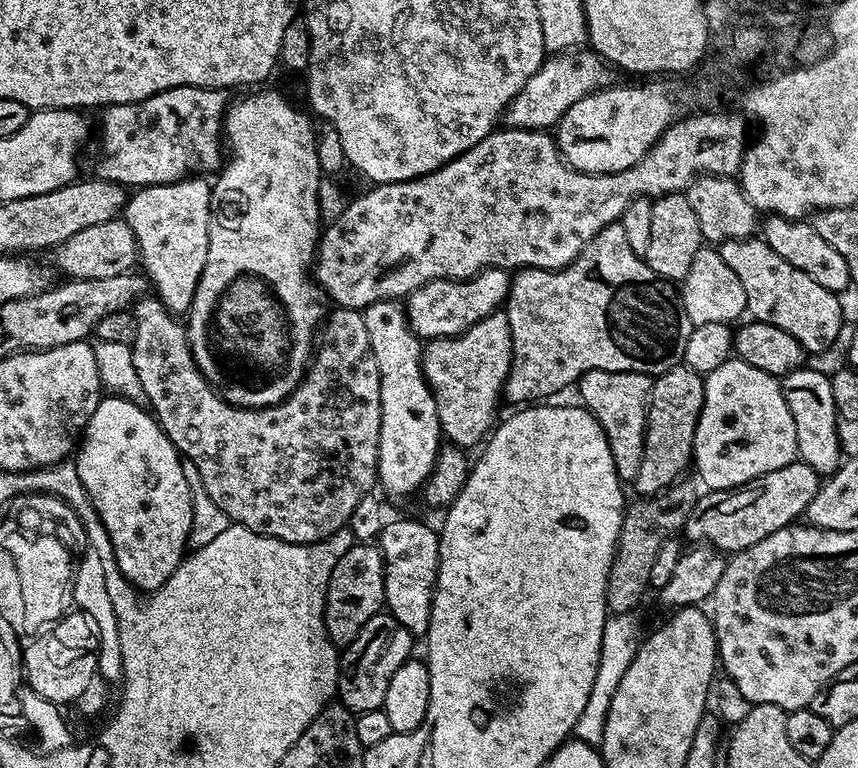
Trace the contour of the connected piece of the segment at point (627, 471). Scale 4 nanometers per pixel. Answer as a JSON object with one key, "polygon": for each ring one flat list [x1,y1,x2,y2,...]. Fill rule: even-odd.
{"polygon":[[590,370,580,377,579,403,587,408,593,418,602,426,606,434,606,442,610,442,610,454,614,454,614,466,618,470,621,482,635,482,638,478,638,469,642,467,644,453,644,432,648,429,648,399,652,393,653,377,641,372,615,372,614,370]]}

